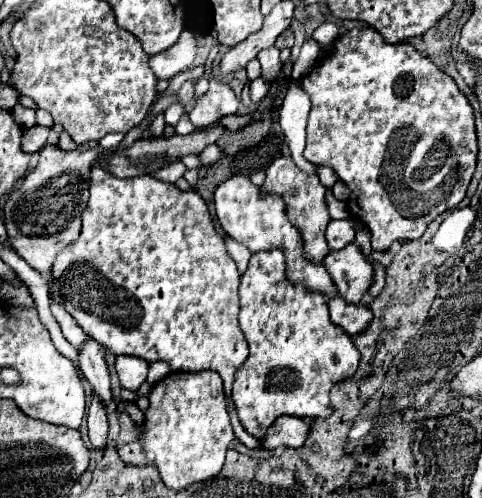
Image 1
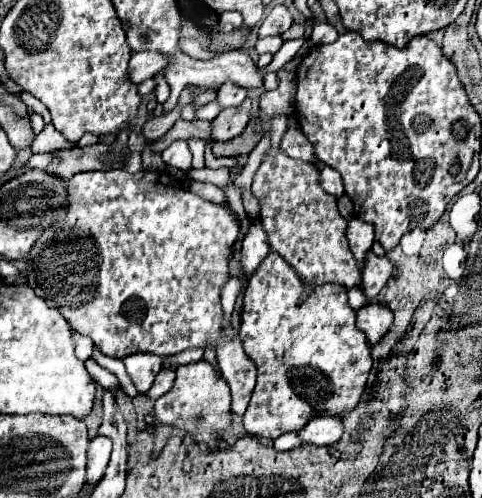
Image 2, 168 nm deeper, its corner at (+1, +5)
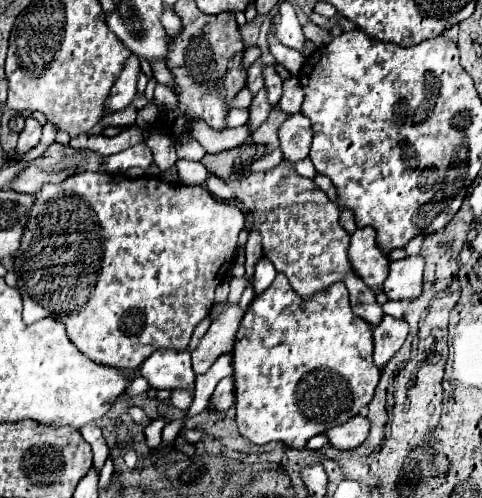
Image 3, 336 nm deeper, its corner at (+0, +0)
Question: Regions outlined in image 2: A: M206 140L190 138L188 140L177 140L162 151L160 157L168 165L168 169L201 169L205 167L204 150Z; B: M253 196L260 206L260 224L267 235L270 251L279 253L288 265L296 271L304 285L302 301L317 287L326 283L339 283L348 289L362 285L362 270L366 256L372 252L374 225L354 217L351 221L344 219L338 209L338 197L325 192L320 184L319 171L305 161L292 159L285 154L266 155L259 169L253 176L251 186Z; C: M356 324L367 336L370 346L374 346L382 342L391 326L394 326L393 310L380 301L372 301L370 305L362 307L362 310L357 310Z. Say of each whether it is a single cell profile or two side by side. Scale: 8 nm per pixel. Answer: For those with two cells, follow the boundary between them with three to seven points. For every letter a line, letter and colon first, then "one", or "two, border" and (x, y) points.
A: two, border (187, 140), (186, 142), (191, 153), (192, 167)
B: two, border (348, 222), (345, 232), (348, 247), (360, 268)
C: one

